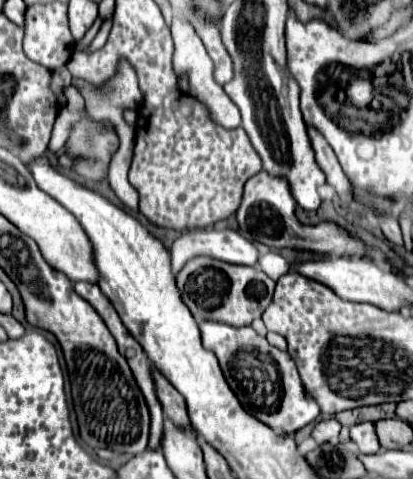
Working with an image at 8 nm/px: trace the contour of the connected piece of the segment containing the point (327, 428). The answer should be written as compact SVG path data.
M330 418L330 420L320 420L314 424L314 430L312 430L312 438L318 442L318 444L324 444L328 442L330 438L338 436L340 432L340 422Z

